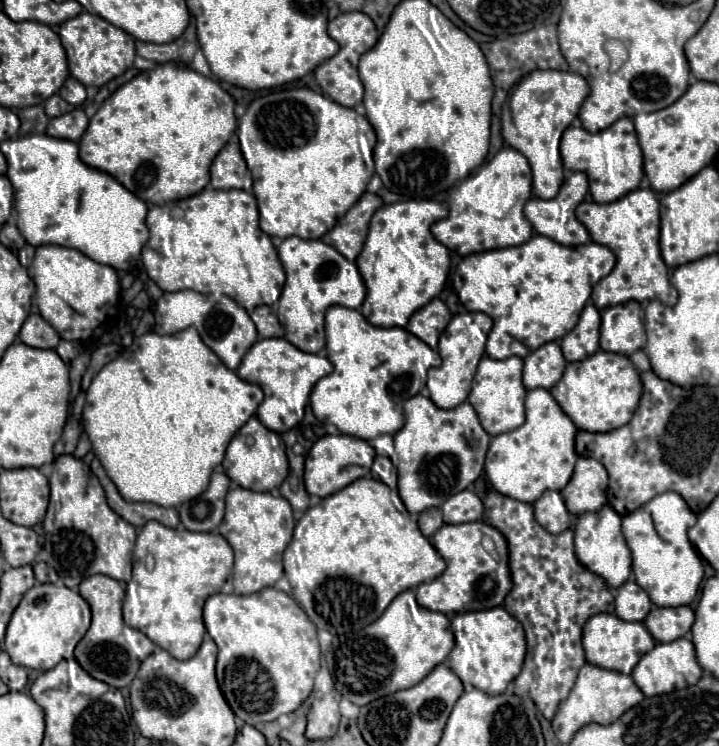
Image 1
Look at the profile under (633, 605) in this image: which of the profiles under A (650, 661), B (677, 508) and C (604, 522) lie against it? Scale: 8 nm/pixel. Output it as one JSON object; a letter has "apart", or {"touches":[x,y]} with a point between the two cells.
{"A":"apart","B":{"touches":[643,589]},"C":{"touches":[622,583]}}

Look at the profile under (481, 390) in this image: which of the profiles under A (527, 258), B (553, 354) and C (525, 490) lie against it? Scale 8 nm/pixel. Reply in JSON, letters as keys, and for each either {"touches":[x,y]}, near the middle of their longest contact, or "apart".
{"A":{"touches":[503,358]},"B":{"touches":[521,375]},"C":{"touches":[521,424]}}

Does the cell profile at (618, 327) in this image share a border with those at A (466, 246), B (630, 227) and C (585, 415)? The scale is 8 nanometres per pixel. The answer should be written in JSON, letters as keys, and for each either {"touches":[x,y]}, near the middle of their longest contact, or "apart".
{"A":"apart","B":{"touches":[622,303]},"C":{"touches":[614,352]}}

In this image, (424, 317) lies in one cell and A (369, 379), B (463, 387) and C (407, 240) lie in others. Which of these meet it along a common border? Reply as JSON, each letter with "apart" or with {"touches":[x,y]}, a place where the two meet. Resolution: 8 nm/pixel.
{"A":{"touches":[420,340]},"B":{"touches":[442,333]},"C":{"touches":[418,309]}}

